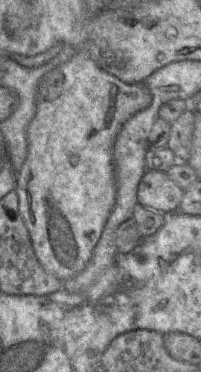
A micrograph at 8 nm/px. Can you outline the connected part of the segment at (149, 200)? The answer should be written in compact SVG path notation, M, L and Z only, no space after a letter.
M146 170L137 190L139 204L164 214L178 211L183 195L184 189L158 170Z

